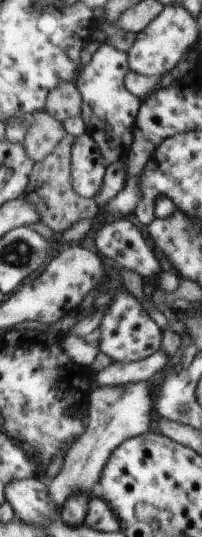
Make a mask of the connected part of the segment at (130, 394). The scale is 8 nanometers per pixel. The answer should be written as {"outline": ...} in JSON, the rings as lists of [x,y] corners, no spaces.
{"outline":[[[142,381],[123,387],[99,388],[85,396],[85,431],[65,451],[60,471],[46,481],[49,499],[59,511],[64,501],[77,492],[88,492],[89,497],[96,495],[101,470],[110,458],[111,452],[125,440],[147,432],[150,416],[154,414],[149,388],[149,382]]]}

